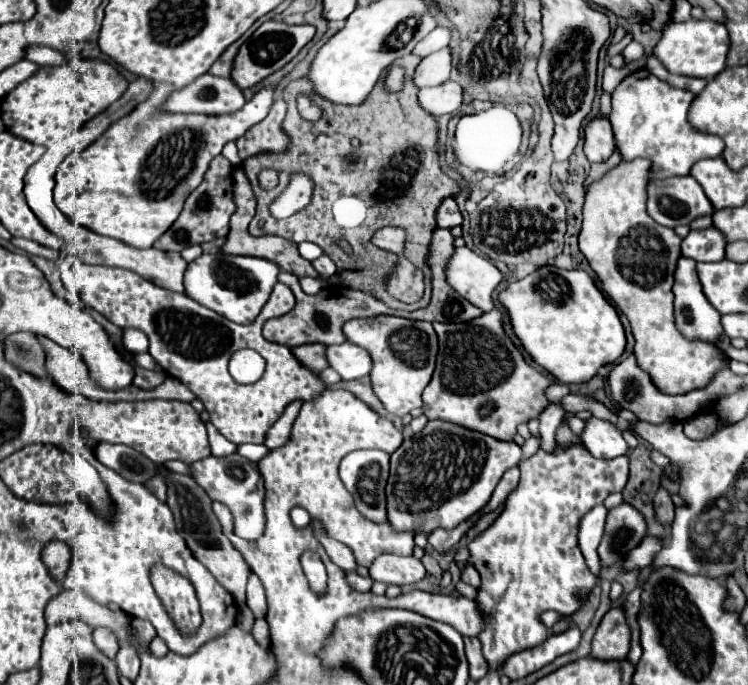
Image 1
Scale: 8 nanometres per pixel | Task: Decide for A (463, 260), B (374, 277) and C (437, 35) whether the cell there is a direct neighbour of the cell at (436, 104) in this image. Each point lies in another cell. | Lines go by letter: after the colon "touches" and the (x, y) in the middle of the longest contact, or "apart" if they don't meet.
A: apart
B: touches (423, 108)
C: apart

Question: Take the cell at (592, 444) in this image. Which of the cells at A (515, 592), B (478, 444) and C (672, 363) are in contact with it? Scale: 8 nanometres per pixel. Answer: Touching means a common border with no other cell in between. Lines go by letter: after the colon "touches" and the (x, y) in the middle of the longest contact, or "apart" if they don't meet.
A: touches (600, 458)
B: apart
C: apart

